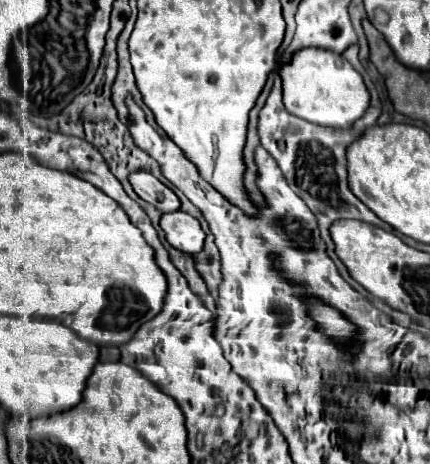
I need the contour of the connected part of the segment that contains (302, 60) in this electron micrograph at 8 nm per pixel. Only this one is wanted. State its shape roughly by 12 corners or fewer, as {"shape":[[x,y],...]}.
{"shape":[[330,50],[280,68],[286,110],[348,130],[370,108],[362,76]]}

